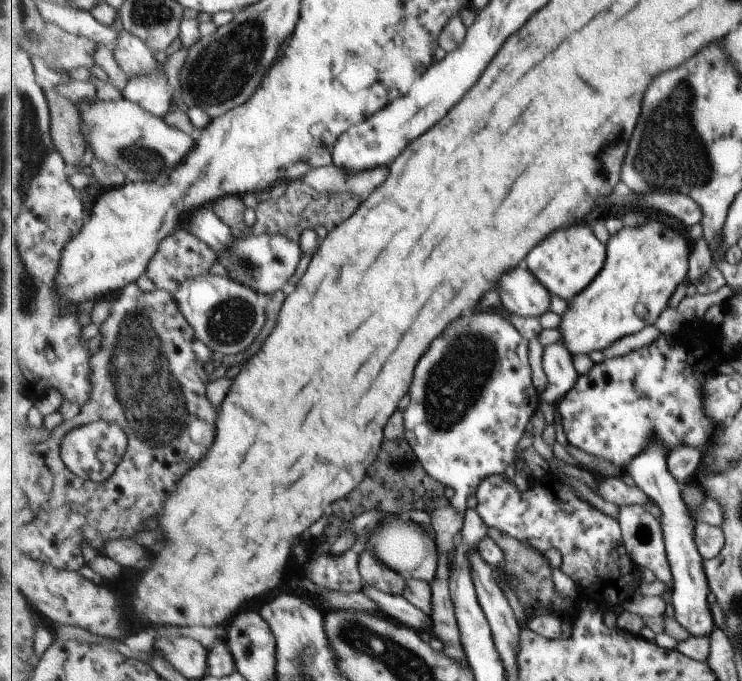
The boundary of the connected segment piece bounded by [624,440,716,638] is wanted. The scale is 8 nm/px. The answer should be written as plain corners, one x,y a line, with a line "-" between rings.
657,440
649,450
645,450
636,461
633,461
626,470
636,483
661,510
660,519
664,530
664,539
667,548
672,574
674,576
674,589
672,610
674,618
690,633
690,636
701,638
709,636
715,629
715,618
707,602
707,596
711,593
711,586
705,568
703,568
704,556
697,548
697,523
699,520
693,518
691,510
683,498
681,498
681,485
677,484
677,479
669,472
668,456
665,446

